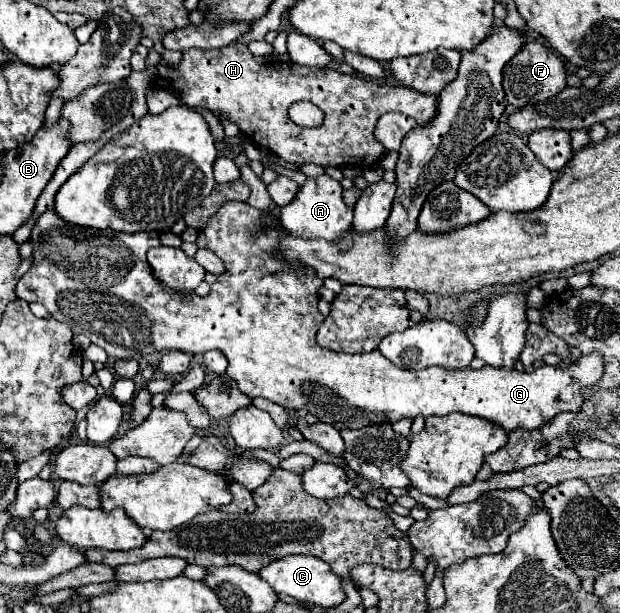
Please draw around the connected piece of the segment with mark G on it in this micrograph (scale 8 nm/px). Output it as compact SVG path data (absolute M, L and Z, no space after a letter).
M226 202L206 224L204 230L200 230L198 234L198 248L208 248L212 250L224 264L224 272L216 278L216 282L212 284L212 290L210 294L204 298L204 296L198 296L196 292L178 292L178 290L170 290L168 286L164 286L164 282L158 282L158 278L152 274L152 268L148 266L148 260L146 260L146 252L150 248L156 248L160 246L160 230L152 230L152 232L134 232L134 234L126 234L126 232L116 232L116 230L92 230L92 228L86 228L86 226L72 226L70 222L64 222L54 210L46 210L34 224L32 228L32 236L30 236L30 242L34 244L34 252L32 252L32 268L18 280L16 284L16 296L26 300L26 302L40 302L42 306L48 308L48 312L58 320L58 322L64 322L70 326L70 330L76 334L84 334L90 338L92 344L100 346L106 350L108 356L112 358L118 358L118 360L126 360L126 358L136 358L136 354L140 356L150 356L150 354L156 354L156 352L164 352L164 350L182 350L182 352L190 352L190 354L204 354L208 350L220 350L226 358L228 358L228 370L226 374L238 382L238 388L248 394L250 398L268 398L270 402L276 402L280 406L284 406L286 410L306 410L310 414L314 414L320 422L326 422L326 424L332 424L336 430L352 430L352 428L364 428L364 426L378 426L378 424L394 424L402 418L418 418L418 416L444 416L444 414L450 414L450 412L462 412L462 414L470 414L470 416L478 416L478 418L486 418L490 422L494 422L496 426L512 432L512 430L536 430L540 426L544 426L546 422L550 422L556 414L560 412L576 412L580 410L580 406L584 406L584 398L580 396L580 388L582 386L592 386L594 382L598 382L604 374L604 362L598 354L590 354L590 356L580 356L576 364L572 366L540 366L540 368L534 368L534 370L528 370L528 372L518 372L518 370L500 370L500 368L494 368L494 366L486 366L482 370L472 370L472 368L466 368L466 370L456 370L456 372L448 372L444 368L438 368L438 366L432 366L432 368L426 368L426 370L402 370L398 366L394 366L388 358L384 358L378 350L372 350L372 352L364 352L364 354L340 354L340 352L332 352L332 350L324 350L316 344L316 331L324 321L324 316L320 314L318 310L318 288L322 286L322 280L316 276L316 272L312 268L296 268L292 266L292 262L288 262L280 250L280 236L282 236L282 230L280 230L280 222L272 224L272 226L266 226L266 214L264 210L258 210L246 202Z

